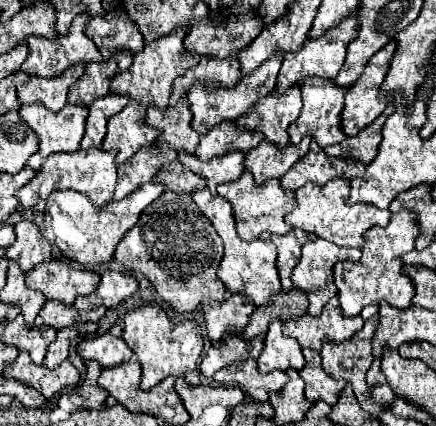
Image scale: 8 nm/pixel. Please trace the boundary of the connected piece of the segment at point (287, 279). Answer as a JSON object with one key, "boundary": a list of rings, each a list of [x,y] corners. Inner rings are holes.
{"boundary":[[[291,230],[289,234],[261,234],[261,240],[271,240],[277,246],[279,258],[277,258],[277,268],[279,268],[279,276],[281,276],[281,288],[287,292],[293,288],[291,282],[291,272],[293,268],[299,264],[299,256],[301,256],[301,246],[307,240],[313,240],[313,234],[307,234],[303,230]]]}

